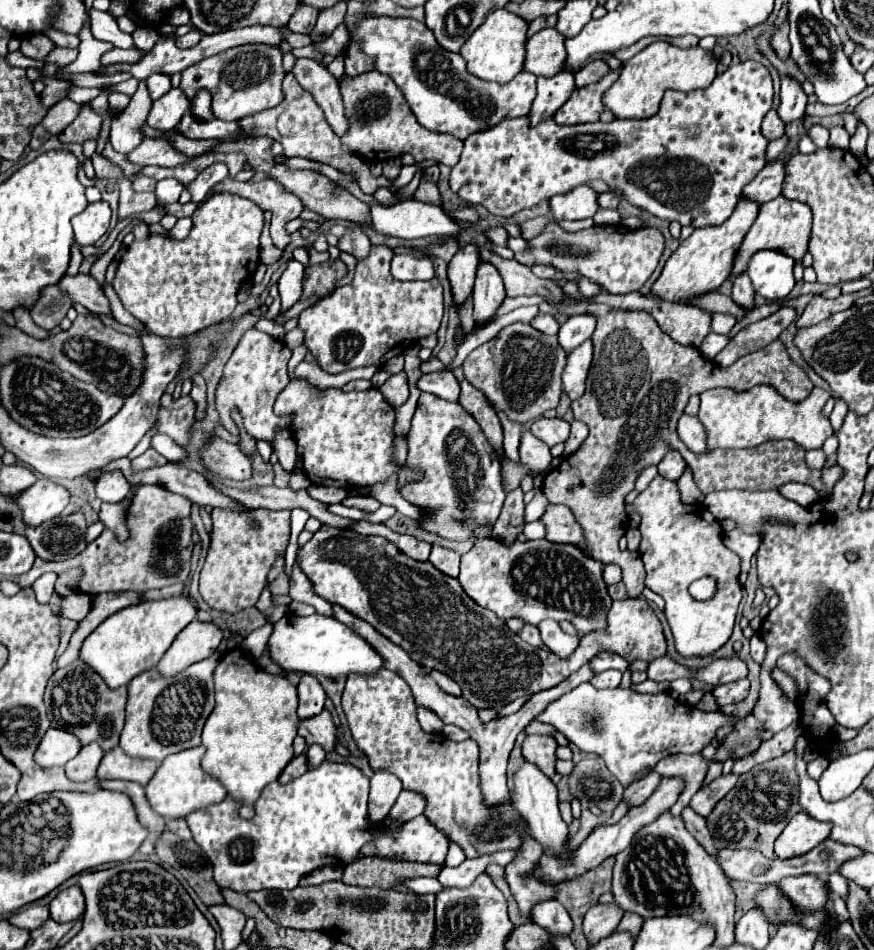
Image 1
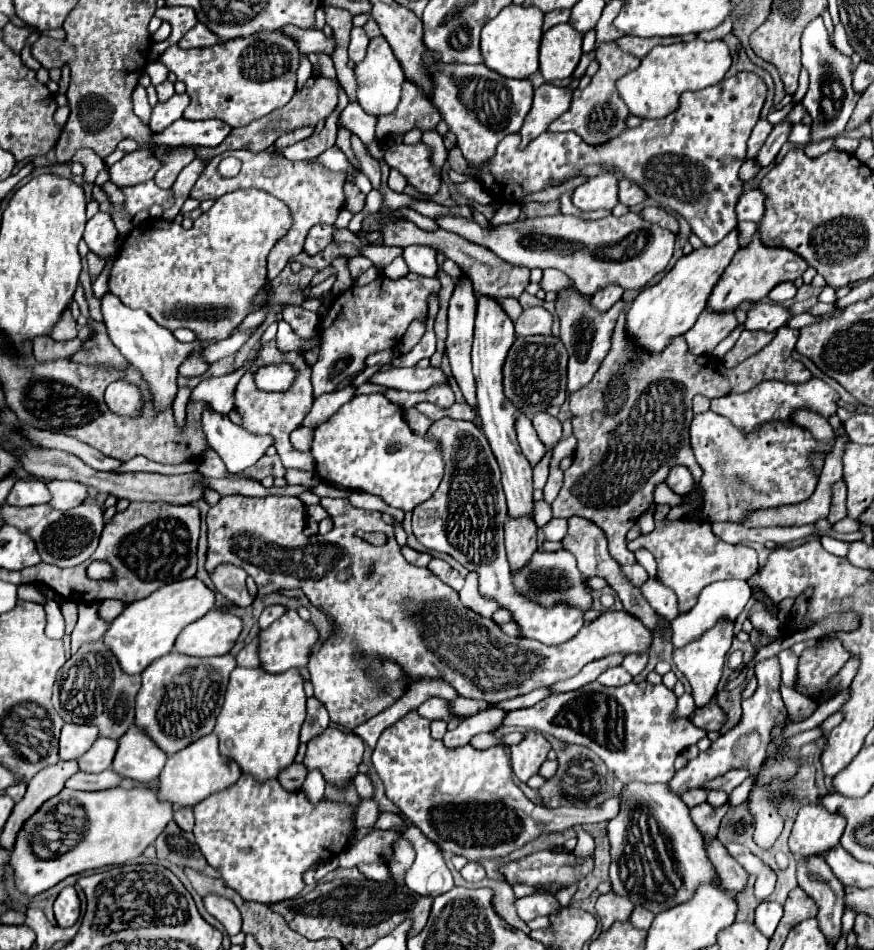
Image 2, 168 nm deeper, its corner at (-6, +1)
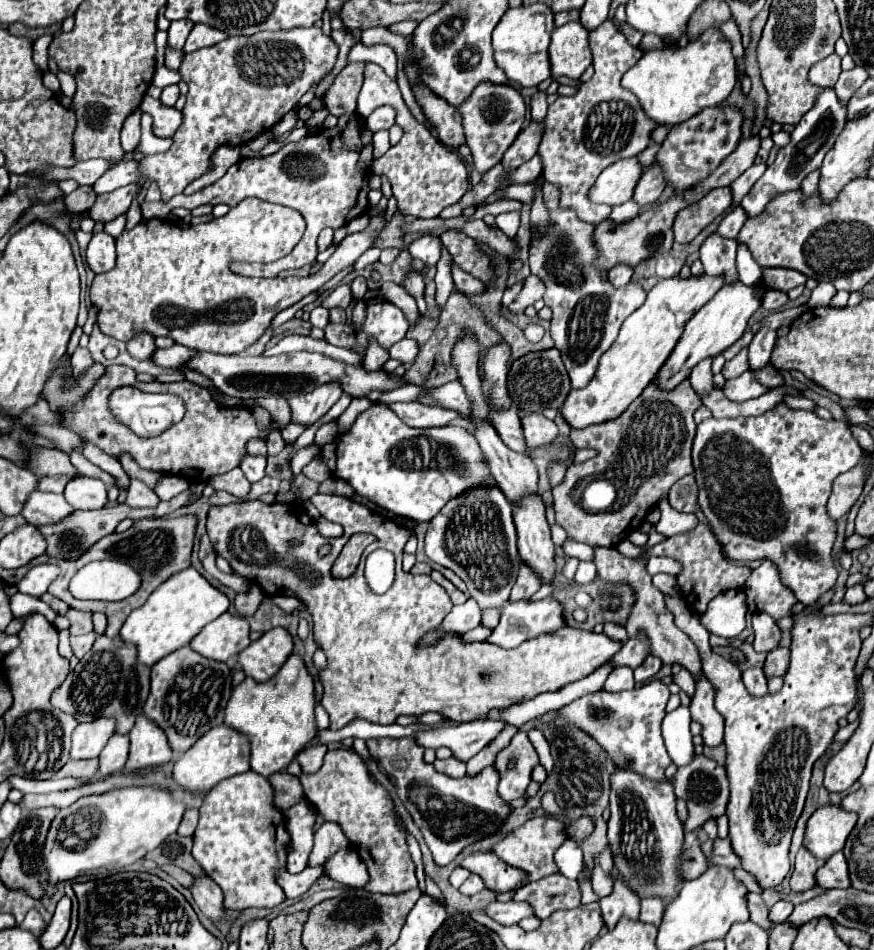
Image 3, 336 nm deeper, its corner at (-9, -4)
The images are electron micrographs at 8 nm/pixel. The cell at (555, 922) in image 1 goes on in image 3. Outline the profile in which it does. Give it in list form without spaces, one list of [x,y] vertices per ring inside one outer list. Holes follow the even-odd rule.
[[[494,901],[484,907],[484,913],[500,925],[518,925],[524,917],[532,915],[532,909],[528,903],[514,903],[514,901],[498,903],[498,901]]]

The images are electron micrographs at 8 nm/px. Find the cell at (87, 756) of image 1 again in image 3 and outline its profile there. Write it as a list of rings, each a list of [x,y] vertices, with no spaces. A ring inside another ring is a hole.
[[[116,733],[100,753],[98,777],[108,777],[108,775],[122,771],[128,761],[128,747],[130,747],[128,735]]]

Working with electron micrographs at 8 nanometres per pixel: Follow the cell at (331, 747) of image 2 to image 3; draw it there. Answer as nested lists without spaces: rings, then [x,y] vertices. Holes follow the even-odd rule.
[[[346,749],[328,751],[322,769],[314,775],[300,775],[300,781],[304,795],[314,805],[316,813],[322,815],[324,821],[332,821],[342,827],[350,847],[366,865],[370,875],[368,883],[364,885],[366,891],[400,893],[418,887],[416,867],[408,851],[406,833],[398,825],[392,797],[384,787],[380,787],[380,783],[372,783],[368,769],[358,753]]]

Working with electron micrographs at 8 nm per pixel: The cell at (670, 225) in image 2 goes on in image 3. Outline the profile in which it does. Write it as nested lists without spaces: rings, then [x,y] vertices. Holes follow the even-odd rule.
[[[720,187],[708,193],[700,203],[686,207],[678,213],[674,223],[674,237],[678,243],[690,243],[704,227],[720,217],[732,203],[730,187]]]

